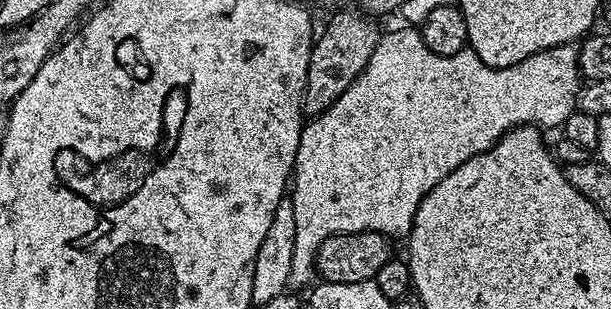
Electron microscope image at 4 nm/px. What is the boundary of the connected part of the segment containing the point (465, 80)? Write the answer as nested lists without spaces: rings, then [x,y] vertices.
[[[416,28],[393,29],[390,33],[382,32],[375,51],[371,51],[371,59],[367,59],[367,67],[353,80],[351,87],[347,87],[347,91],[343,91],[343,95],[339,95],[339,99],[335,99],[335,103],[327,111],[304,122],[299,139],[299,151],[295,155],[291,174],[291,200],[295,207],[295,256],[291,258],[290,286],[296,287],[296,285],[305,284],[308,286],[314,280],[317,249],[331,235],[375,231],[390,239],[408,238],[415,219],[415,211],[419,209],[419,203],[423,201],[427,191],[431,191],[431,187],[435,187],[435,183],[447,179],[447,175],[451,175],[451,171],[455,171],[455,167],[467,163],[467,159],[487,152],[504,133],[508,133],[516,125],[535,125],[545,131],[555,128],[556,125],[557,128],[564,126],[565,120],[578,108],[579,94],[583,88],[581,69],[577,66],[577,51],[578,46],[573,43],[551,47],[547,51],[539,51],[511,67],[496,69],[487,67],[487,63],[483,63],[483,59],[479,59],[479,55],[475,55],[473,50],[468,47],[459,51],[459,55],[450,57],[435,55],[435,51],[427,51],[421,34]]]

